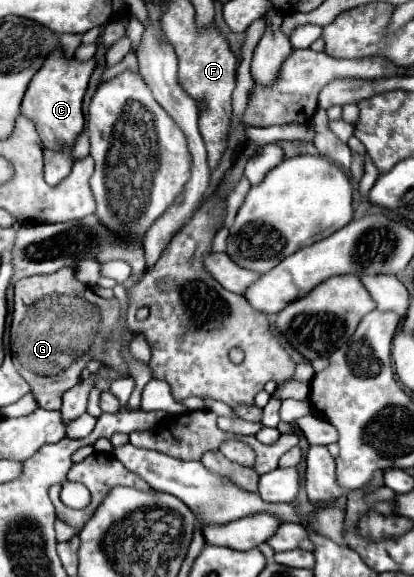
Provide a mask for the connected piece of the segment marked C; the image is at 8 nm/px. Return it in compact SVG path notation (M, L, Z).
M54 51L50 59L44 63L42 71L34 75L28 85L28 91L22 101L22 115L34 121L36 131L46 149L62 151L64 147L72 147L76 137L84 131L84 115L82 115L82 97L88 87L88 79L96 67L96 61L78 61L66 59L62 53Z

